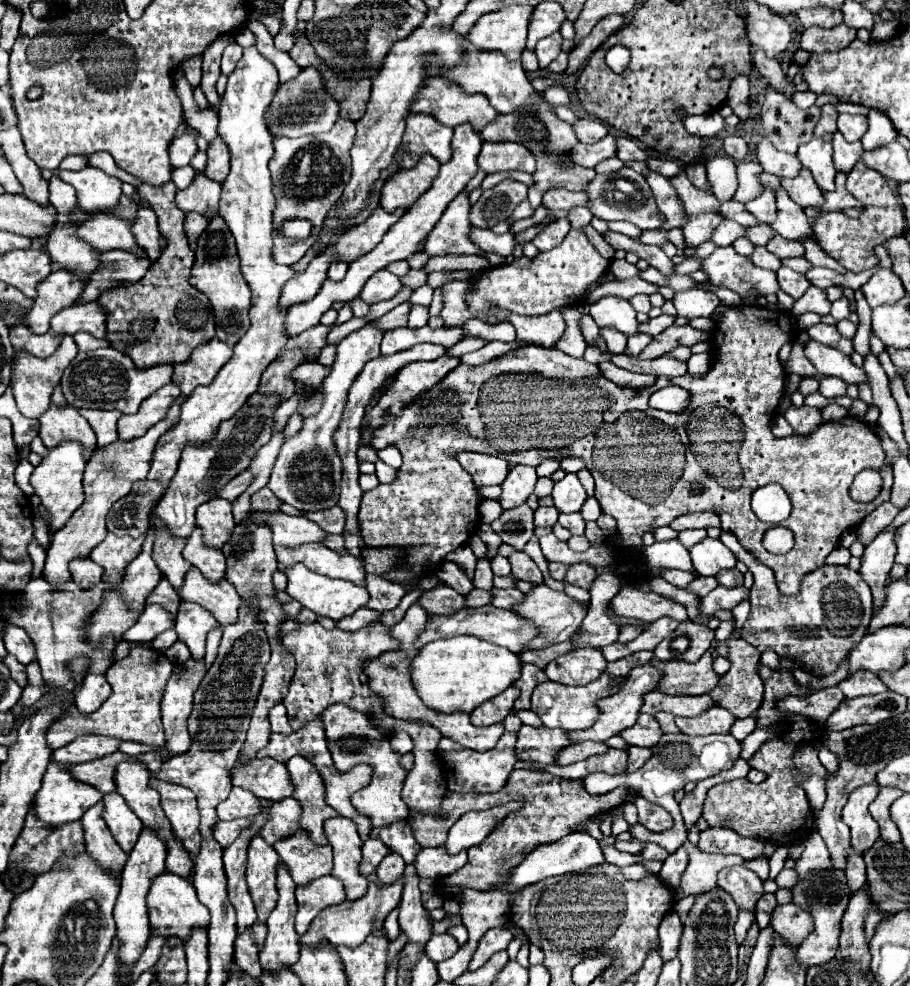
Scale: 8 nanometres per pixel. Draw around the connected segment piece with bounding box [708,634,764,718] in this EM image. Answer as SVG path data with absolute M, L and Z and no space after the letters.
M734 634L728 638L728 660L730 660L730 670L726 672L726 676L720 678L718 686L712 688L712 692L708 692L710 696L716 696L718 706L726 708L728 712L732 712L736 718L748 718L754 716L754 712L760 708L762 704L762 694L764 694L764 682L758 676L758 664L760 664L760 652L756 652L756 648L752 648L748 642L744 642L742 638L736 638Z

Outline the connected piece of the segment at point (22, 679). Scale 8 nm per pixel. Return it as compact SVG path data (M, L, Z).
M8 654L6 658L4 658L4 664L8 666L8 670L10 670L10 674L12 674L12 678L24 688L26 684L28 684L28 676L26 676L26 666L24 664L20 664L18 660L14 660L14 656L12 654Z

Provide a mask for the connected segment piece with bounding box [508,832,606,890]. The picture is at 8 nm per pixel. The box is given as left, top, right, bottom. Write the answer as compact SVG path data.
M574 832L574 834L568 834L552 844L546 844L546 846L538 846L534 852L530 852L524 862L516 868L514 876L512 876L512 882L510 882L510 890L518 890L518 888L524 888L528 884L534 884L538 880L544 880L544 878L552 878L552 876L562 876L566 872L580 872L580 870L588 870L592 866L598 866L598 864L604 864L604 854L600 850L600 844L588 836L588 834L582 834L582 832Z

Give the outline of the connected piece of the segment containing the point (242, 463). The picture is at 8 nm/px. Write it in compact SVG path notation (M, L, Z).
M254 394L248 398L248 402L234 414L234 418L226 420L220 424L214 444L210 446L188 446L182 452L178 472L170 480L170 486L166 488L164 496L156 504L154 516L166 522L168 530L176 538L188 538L190 532L194 530L196 522L196 508L204 502L208 502L216 490L226 486L234 476L244 472L252 460L252 456L270 440L272 434L272 416L278 408L276 396L260 396Z

